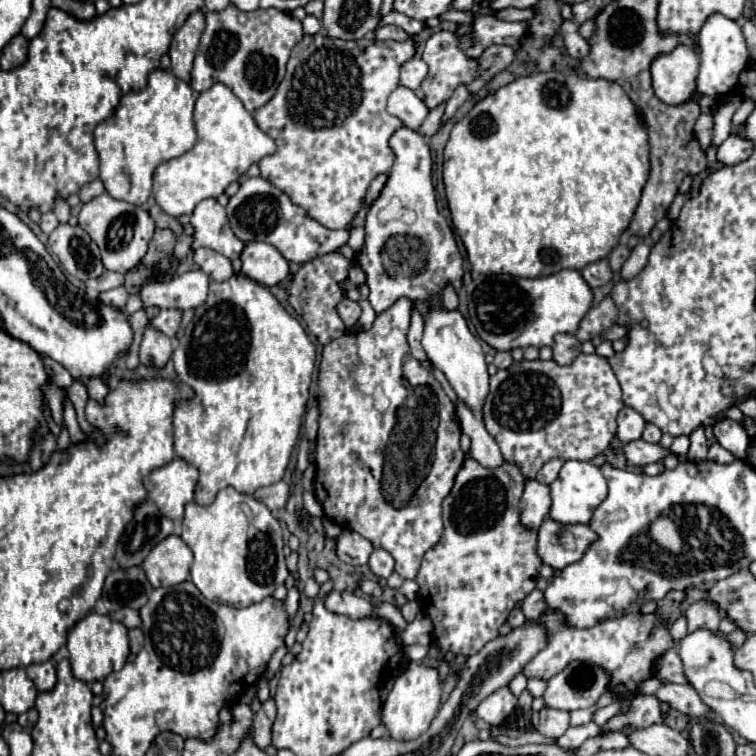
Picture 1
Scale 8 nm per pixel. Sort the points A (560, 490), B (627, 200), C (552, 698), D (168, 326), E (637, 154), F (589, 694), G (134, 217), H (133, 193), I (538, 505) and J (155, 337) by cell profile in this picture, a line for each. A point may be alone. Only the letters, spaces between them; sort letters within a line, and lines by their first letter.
A
B E
C F
D
G
H
I
J

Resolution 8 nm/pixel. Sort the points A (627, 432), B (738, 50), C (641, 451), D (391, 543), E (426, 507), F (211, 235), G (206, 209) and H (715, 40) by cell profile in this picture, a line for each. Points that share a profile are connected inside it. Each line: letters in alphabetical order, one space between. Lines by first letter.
A
B H
C
D E
F G

